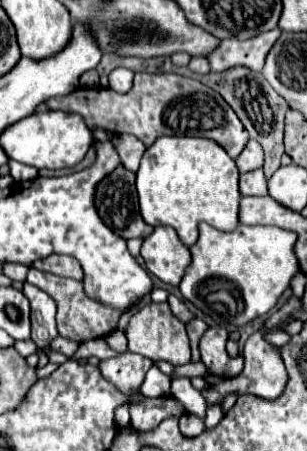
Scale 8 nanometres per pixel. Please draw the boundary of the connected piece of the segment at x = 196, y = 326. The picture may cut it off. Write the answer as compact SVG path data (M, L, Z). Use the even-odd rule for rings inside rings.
M192 319L186 323L188 329L188 337L190 337L190 345L192 345L192 361L200 361L200 353L198 353L198 341L202 337L202 333L208 329L208 325L202 319Z

